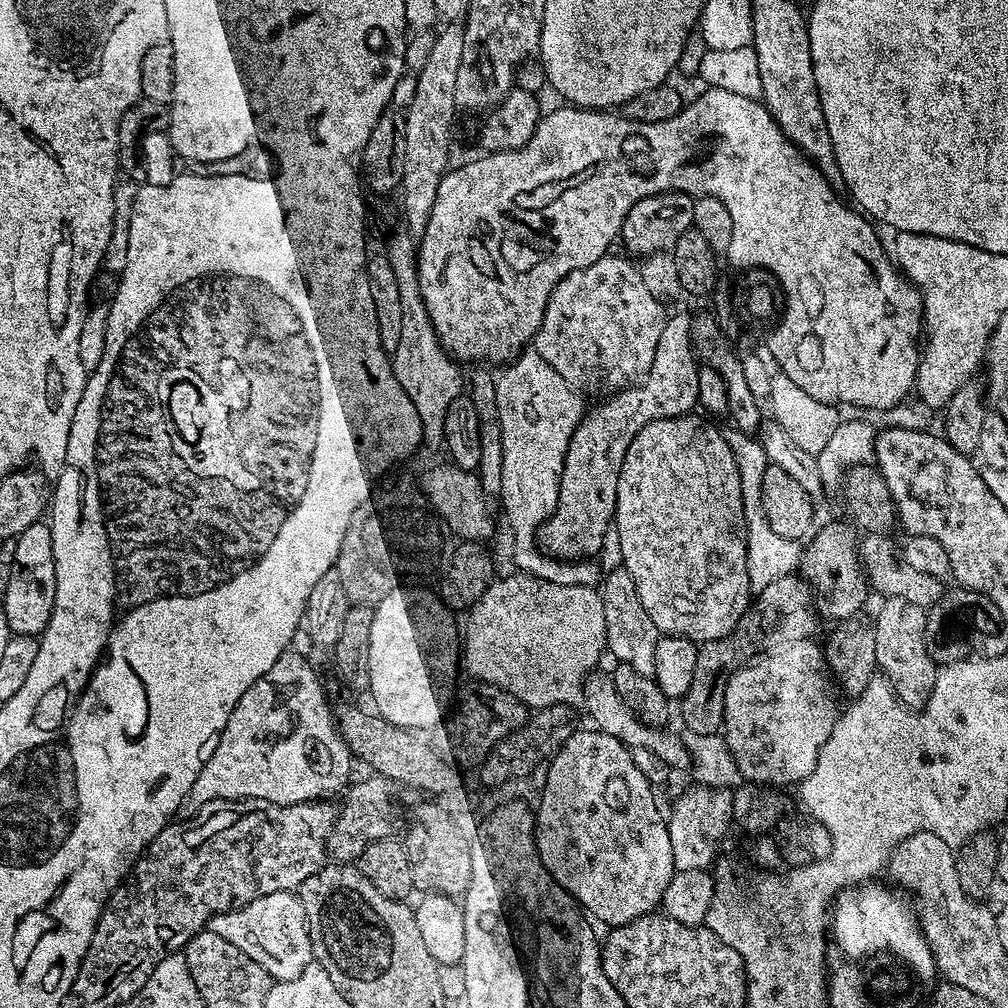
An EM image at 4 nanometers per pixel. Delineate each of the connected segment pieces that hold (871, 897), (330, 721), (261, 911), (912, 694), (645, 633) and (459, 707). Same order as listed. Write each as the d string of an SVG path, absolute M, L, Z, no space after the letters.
M864 882L851 890L845 890L836 897L830 912L830 932L836 935L836 944L852 962L863 961L863 956L876 952L879 948L906 948L912 942L920 946L924 955L931 955L932 947L921 931L917 913L908 909L908 904L899 896L899 891L891 892L884 884Z
M289 650L280 655L278 662L270 666L270 670L257 684L252 684L250 690L238 698L238 706L234 706L216 740L214 754L210 754L202 766L202 774L194 778L194 786L190 786L190 794L186 794L180 812L185 817L193 816L199 808L215 800L262 798L275 804L316 802L328 798L324 796L331 792L339 793L349 783L352 764L354 757L336 729L333 709L328 709L324 701L324 688L311 662L302 653Z
M296 892L266 894L241 908L231 908L229 912L219 912L216 916L210 917L206 928L207 931L214 934L222 934L222 938L226 938L226 942L234 942L234 946L238 946L238 950L242 950L242 954L250 954L250 958L254 958L254 962L258 962L258 966L265 968L276 982L296 978L308 964L313 963L306 910Z
M887 597L884 605L876 612L874 631L876 634L876 667L887 680L900 703L907 704L913 710L923 708L932 693L936 681L938 665L930 658L926 650L926 612L914 606L914 602L906 602L906 598Z
M616 566L603 573L602 583L598 588L600 597L602 598L602 610L606 614L606 638L608 643L606 645L607 651L612 652L613 661L621 664L629 664L634 666L634 670L638 670L642 674L652 676L654 670L654 646L658 646L661 633L654 626L650 614L646 614L646 609L642 607L642 598L638 598L638 590L634 586L634 578L630 578L630 574L623 566Z
M473 679L472 684L464 684L455 693L456 709L451 709L448 724L448 736L451 751L461 765L484 763L485 756L492 753L492 747L522 727L530 715L528 705L523 704L514 694L502 690L493 684L485 684L483 680Z

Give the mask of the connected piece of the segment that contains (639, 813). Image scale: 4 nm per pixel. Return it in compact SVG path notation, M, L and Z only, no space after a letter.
M576 730L573 731L572 737L554 753L547 768L548 777L544 780L544 793L540 796L540 809L535 809L534 812L536 853L546 866L546 870L571 894L573 900L589 917L597 916L602 923L608 924L607 926L628 924L631 920L637 920L640 916L655 913L661 907L663 892L666 890L673 873L676 872L674 854L670 854L668 825L662 812L660 816L660 808L656 805L656 796L652 793L655 792L653 785L649 784L646 778L642 778L638 766L634 766L634 758L629 748L622 742L618 742L618 738L610 738L610 734L605 732L595 730L580 732L580 730Z

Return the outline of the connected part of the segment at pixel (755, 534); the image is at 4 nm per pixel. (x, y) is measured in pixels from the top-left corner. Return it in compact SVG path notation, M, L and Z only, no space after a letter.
M735 426L723 429L726 442L732 447L732 453L738 466L740 485L742 486L742 502L744 503L744 521L748 524L748 545L746 546L746 566L748 567L748 587L753 593L762 591L774 578L793 575L800 564L801 545L790 538L782 538L770 530L770 522L766 522L762 510L762 474L769 463L764 447L759 439L745 434Z

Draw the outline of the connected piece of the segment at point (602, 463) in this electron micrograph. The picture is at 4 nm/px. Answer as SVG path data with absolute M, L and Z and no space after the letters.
M684 312L677 316L669 315L662 326L662 338L658 338L658 354L654 354L654 366L650 366L644 379L639 384L633 384L631 388L623 388L621 392L601 399L597 403L600 405L597 408L589 407L578 422L566 450L556 509L538 529L539 547L549 557L570 561L595 557L594 554L603 546L604 539L607 536L609 539L616 514L618 478L622 474L622 462L638 430L655 420L689 415L697 407L699 367L696 349L692 347L692 322L693 317Z

